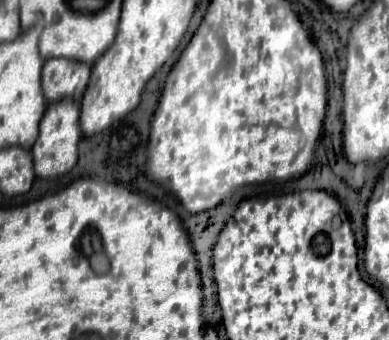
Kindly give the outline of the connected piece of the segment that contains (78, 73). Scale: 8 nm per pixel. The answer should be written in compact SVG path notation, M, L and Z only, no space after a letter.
M46 58L42 68L42 88L48 102L62 98L80 100L88 86L90 64L70 58Z

